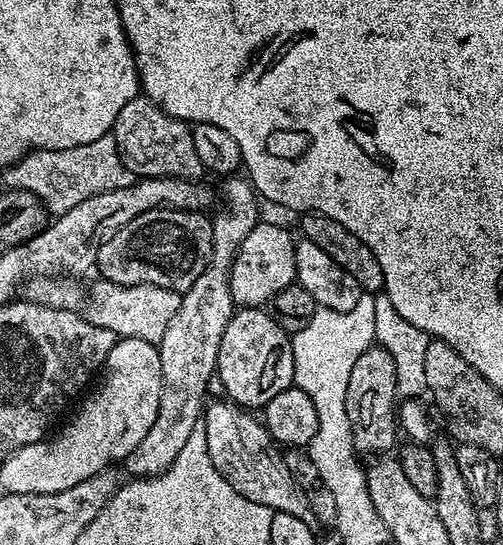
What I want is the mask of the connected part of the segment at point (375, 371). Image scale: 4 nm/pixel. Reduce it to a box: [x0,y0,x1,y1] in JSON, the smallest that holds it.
[347,345,399,457]

